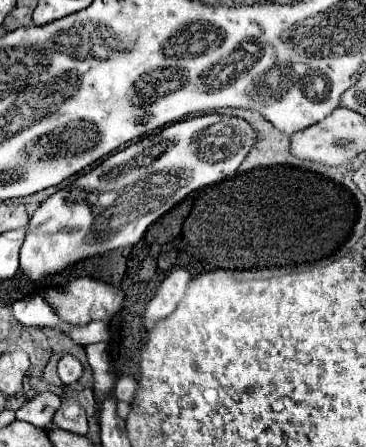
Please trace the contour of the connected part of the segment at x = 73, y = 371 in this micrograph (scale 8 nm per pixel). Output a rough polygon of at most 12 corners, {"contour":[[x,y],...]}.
{"contour":[[73,355],[61,357],[59,377],[65,385],[77,383],[85,367]]}

